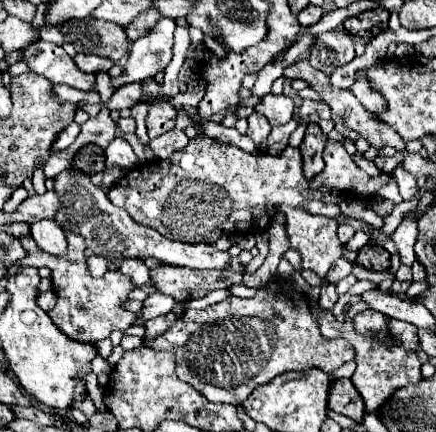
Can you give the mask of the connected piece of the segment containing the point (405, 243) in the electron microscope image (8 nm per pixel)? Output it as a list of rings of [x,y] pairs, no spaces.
[[[406,217],[398,225],[398,229],[392,233],[392,241],[396,243],[396,249],[398,249],[398,255],[400,255],[402,265],[412,267],[412,263],[416,259],[416,255],[414,255],[416,235],[418,235],[418,229],[416,229],[416,221],[412,217]]]

